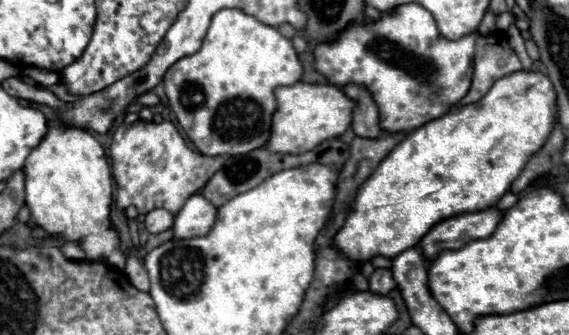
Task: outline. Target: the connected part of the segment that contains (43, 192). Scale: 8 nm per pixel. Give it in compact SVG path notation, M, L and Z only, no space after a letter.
M64 125L50 127L40 145L34 147L32 153L28 155L24 165L24 175L26 175L26 205L36 225L40 225L46 233L56 235L64 241L78 243L86 253L88 261L102 261L106 265L114 265L120 271L126 267L126 257L120 249L120 233L114 229L110 219L112 173L102 145L94 139L90 131Z

